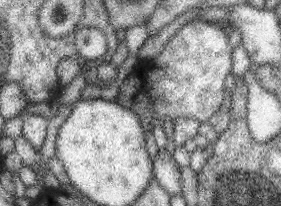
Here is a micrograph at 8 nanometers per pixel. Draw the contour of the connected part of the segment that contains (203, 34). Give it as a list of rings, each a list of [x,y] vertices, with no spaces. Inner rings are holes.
[[[188,21],[171,36],[155,58],[138,61],[135,70],[119,85],[115,102],[139,117],[143,134],[165,118],[191,118],[206,122],[217,112],[224,95],[223,79],[230,74],[232,46],[221,24]]]

